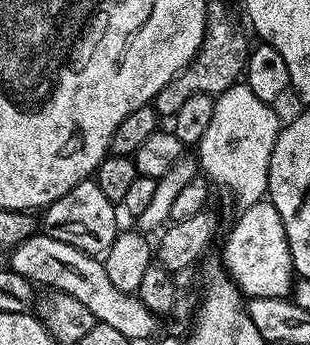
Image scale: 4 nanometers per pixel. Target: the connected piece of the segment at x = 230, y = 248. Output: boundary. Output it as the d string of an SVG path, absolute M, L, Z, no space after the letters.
M267 200L240 210L240 219L232 226L224 242L224 262L227 273L241 295L248 298L288 298L294 290L292 257L286 240L286 228L278 208Z

